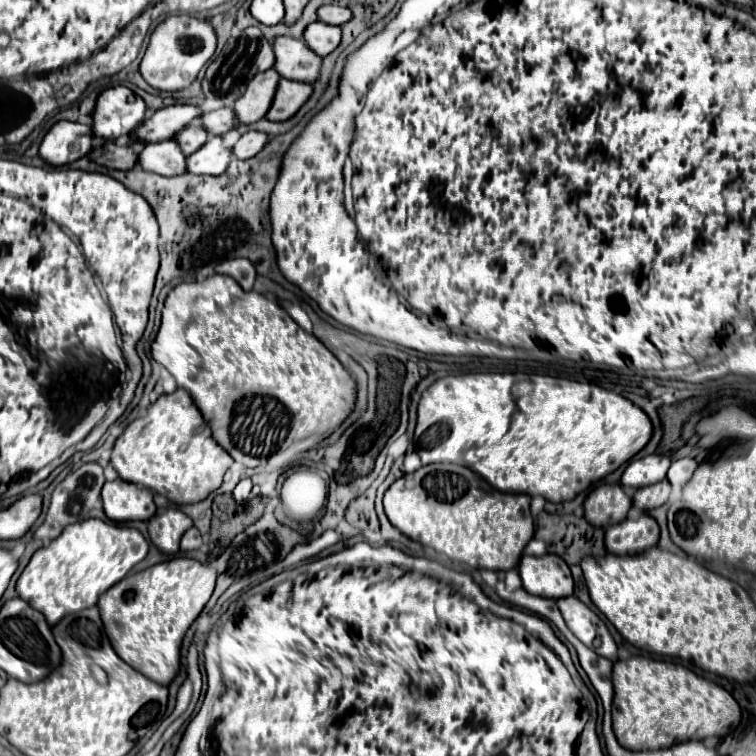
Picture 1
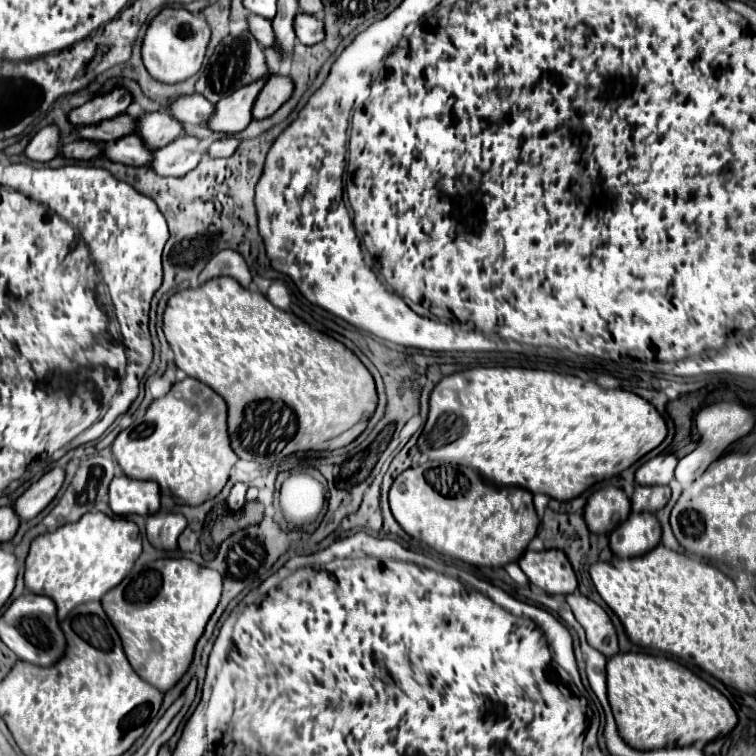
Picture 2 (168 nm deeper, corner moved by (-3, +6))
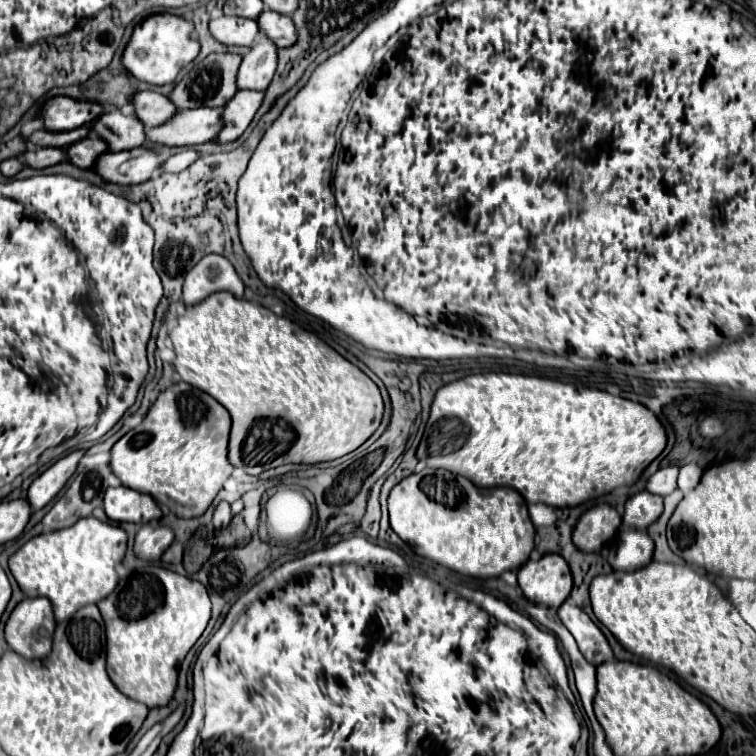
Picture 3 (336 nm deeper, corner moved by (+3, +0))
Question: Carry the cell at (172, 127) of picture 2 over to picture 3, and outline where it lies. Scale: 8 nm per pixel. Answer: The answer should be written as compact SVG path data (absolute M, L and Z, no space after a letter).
M120 109L102 113L102 117L98 117L90 125L90 133L104 139L108 151L134 149L146 141L144 125L134 115L132 117L122 115Z

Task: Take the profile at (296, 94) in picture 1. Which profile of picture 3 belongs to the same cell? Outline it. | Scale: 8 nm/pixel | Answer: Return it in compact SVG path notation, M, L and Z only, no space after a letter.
M238 91L224 107L222 107L222 129L214 143L232 143L236 141L244 129L250 125L254 113L262 103L262 91Z

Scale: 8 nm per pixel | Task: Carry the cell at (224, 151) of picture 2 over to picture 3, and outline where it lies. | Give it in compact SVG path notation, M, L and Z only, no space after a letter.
M182 151L182 153L178 153L178 155L172 155L172 157L168 157L162 165L160 165L160 171L168 171L168 173L178 173L178 171L182 171L182 169L186 169L186 165L190 165L192 161L196 161L196 157L198 157L198 153L196 151Z

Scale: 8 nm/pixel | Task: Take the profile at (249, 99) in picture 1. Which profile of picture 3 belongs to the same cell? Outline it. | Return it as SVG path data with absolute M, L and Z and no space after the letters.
M206 107L178 109L170 117L170 121L154 129L148 129L146 139L168 147L190 147L214 141L222 125L220 115L222 109L206 109Z

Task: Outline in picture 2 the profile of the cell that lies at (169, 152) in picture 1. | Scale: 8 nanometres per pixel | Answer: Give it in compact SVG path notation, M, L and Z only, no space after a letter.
M128 135L128 139L118 139L104 147L104 157L124 163L124 165L150 165L154 151L144 145L144 139L138 135Z

